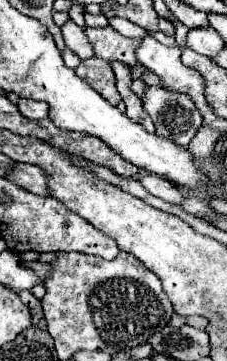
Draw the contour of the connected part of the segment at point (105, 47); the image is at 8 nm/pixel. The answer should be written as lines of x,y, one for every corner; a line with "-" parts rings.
109,24
105,28
87,28
85,34
87,34
87,38
95,50
95,56
99,56
107,62
121,62
121,64
129,66
133,80
143,78
147,68
135,56
135,50
141,44
141,38
121,36

